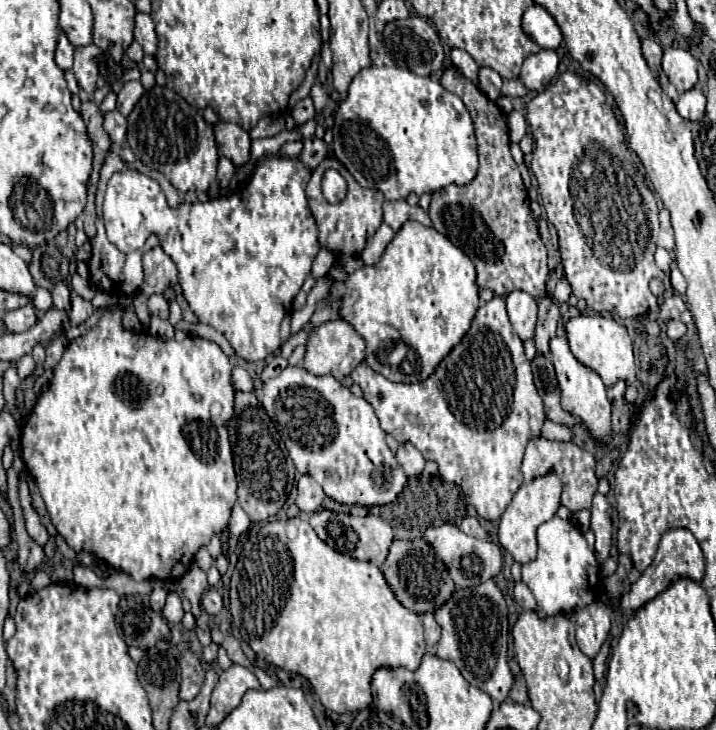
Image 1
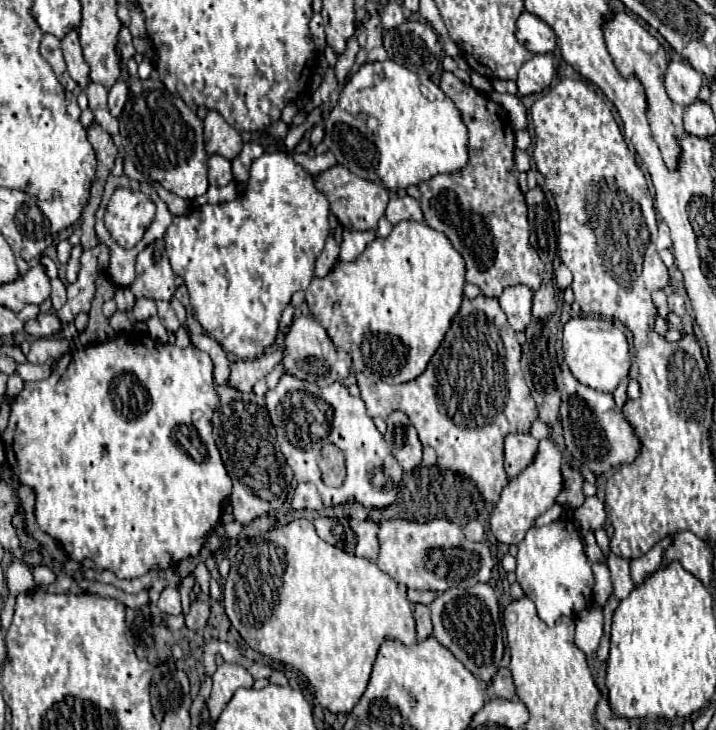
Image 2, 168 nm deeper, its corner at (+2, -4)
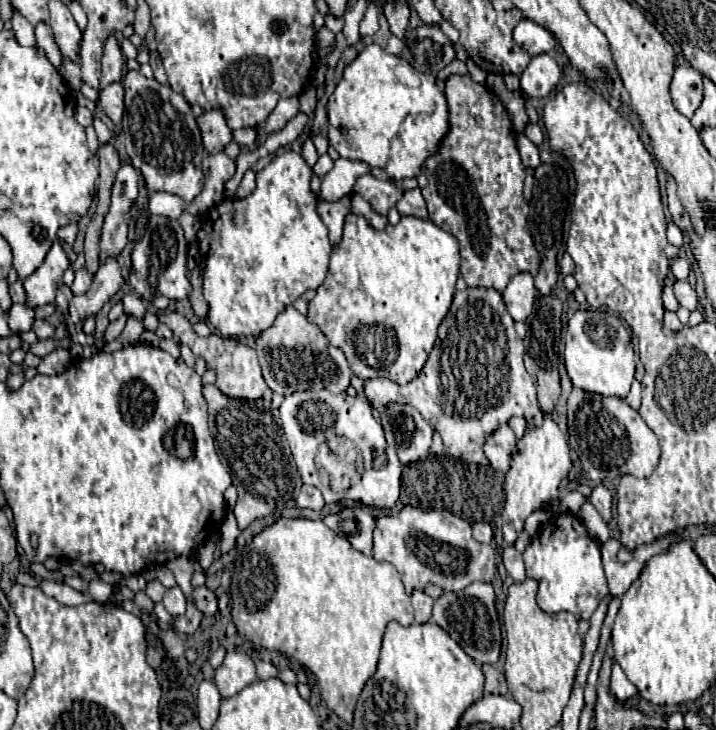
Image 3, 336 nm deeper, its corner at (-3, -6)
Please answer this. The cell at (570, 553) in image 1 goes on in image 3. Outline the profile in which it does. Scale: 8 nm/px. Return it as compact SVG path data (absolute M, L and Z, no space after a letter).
M560 514L544 526L542 534L534 536L524 550L526 576L538 580L538 606L548 612L572 612L576 620L588 620L608 594L608 584L600 558L600 544L590 536L584 522L574 514Z

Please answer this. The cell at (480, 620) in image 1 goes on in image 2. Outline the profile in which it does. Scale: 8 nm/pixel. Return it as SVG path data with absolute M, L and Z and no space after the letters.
M475 584L471 588L451 588L441 592L431 604L433 636L441 646L447 646L475 678L491 684L503 658L503 628L499 618L499 602L489 584Z

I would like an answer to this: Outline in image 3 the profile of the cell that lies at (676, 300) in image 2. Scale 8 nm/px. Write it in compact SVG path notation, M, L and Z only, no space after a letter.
M676 280L674 282L674 294L676 294L680 306L684 306L688 310L696 310L696 306L698 306L696 290L694 290L694 286L690 286L688 280Z

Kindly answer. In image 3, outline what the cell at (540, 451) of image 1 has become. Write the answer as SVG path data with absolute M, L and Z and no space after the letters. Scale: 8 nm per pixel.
M508 424L500 426L488 440L484 442L484 454L498 472L506 472L510 468L510 454L516 448L516 436Z

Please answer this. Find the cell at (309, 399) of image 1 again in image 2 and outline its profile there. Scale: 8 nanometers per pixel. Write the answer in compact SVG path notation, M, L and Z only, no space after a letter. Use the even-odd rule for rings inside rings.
M283 374L279 384L267 392L265 404L277 430L277 442L281 444L281 452L293 470L295 480L313 482L325 506L359 502L367 508L385 508L397 498L403 470L375 428L373 418L365 412L363 400L353 398L341 382L321 388L291 378L291 374ZM329 442L333 442L345 456L347 476L339 488L327 486L319 474L319 450Z

